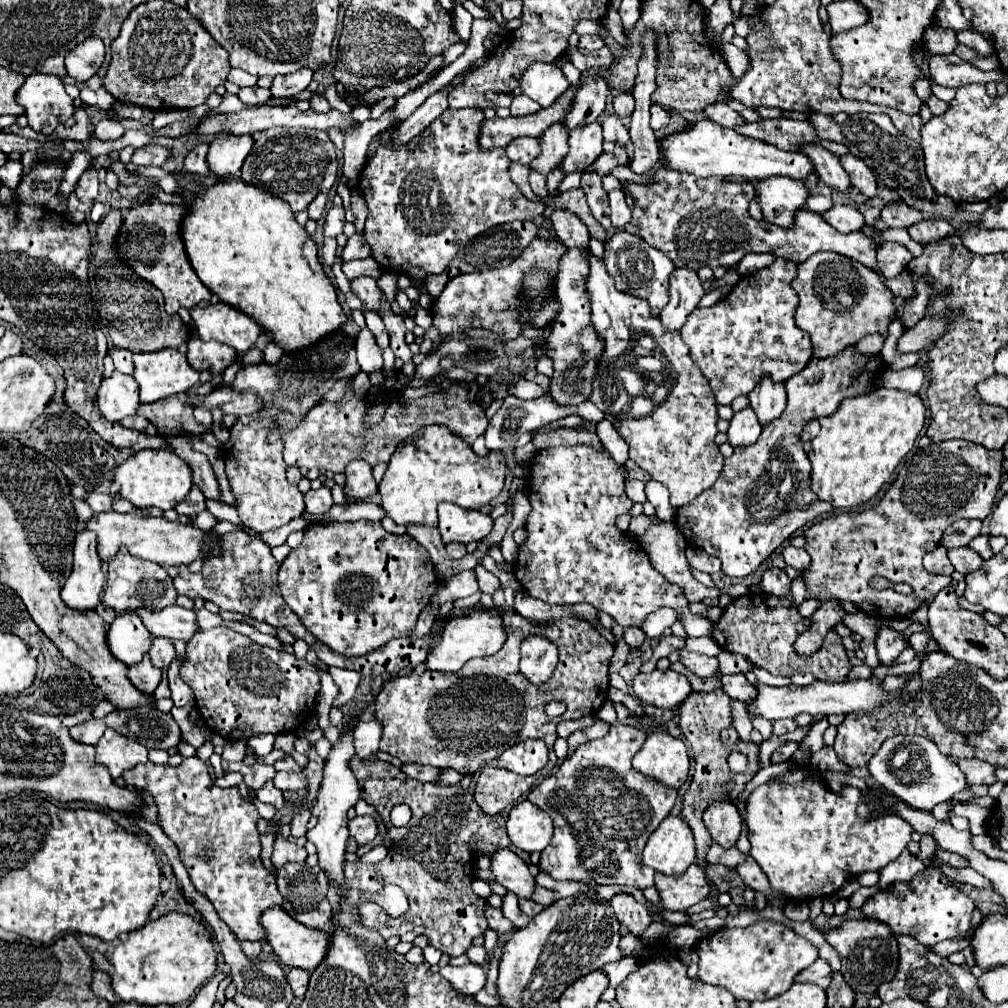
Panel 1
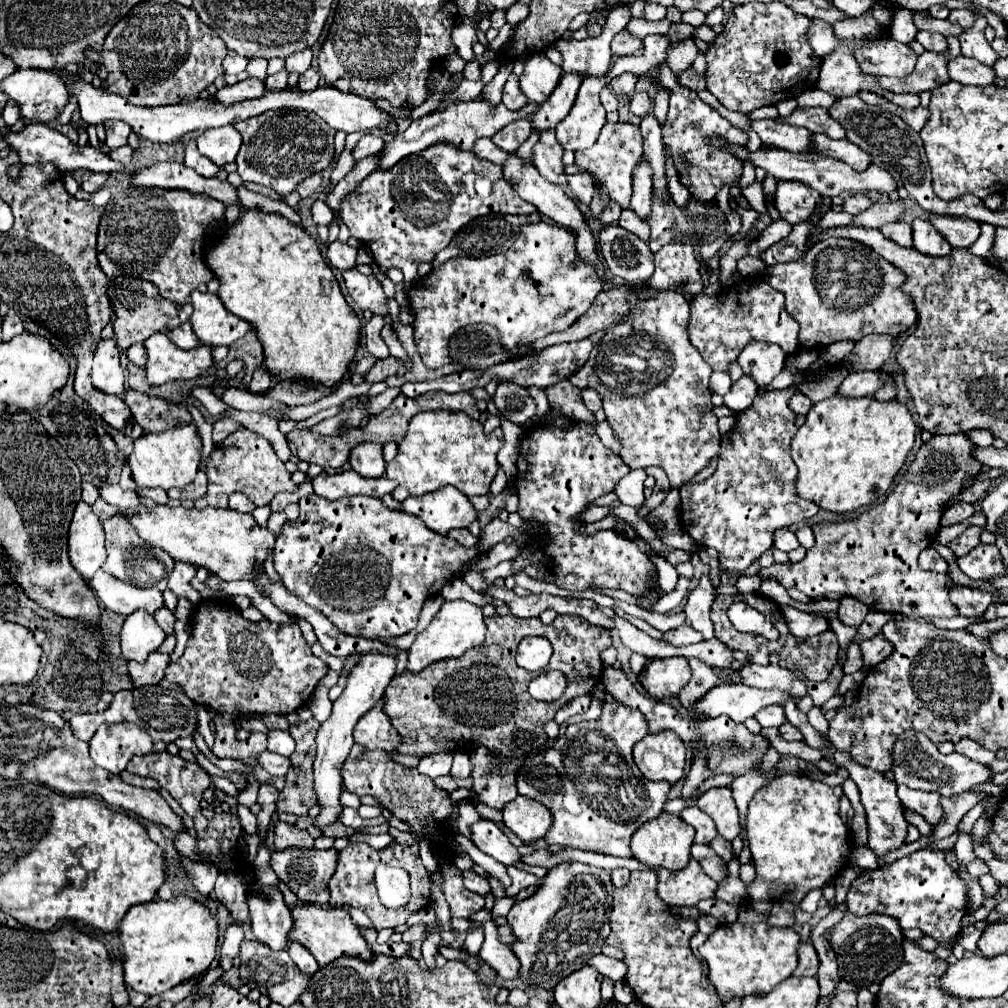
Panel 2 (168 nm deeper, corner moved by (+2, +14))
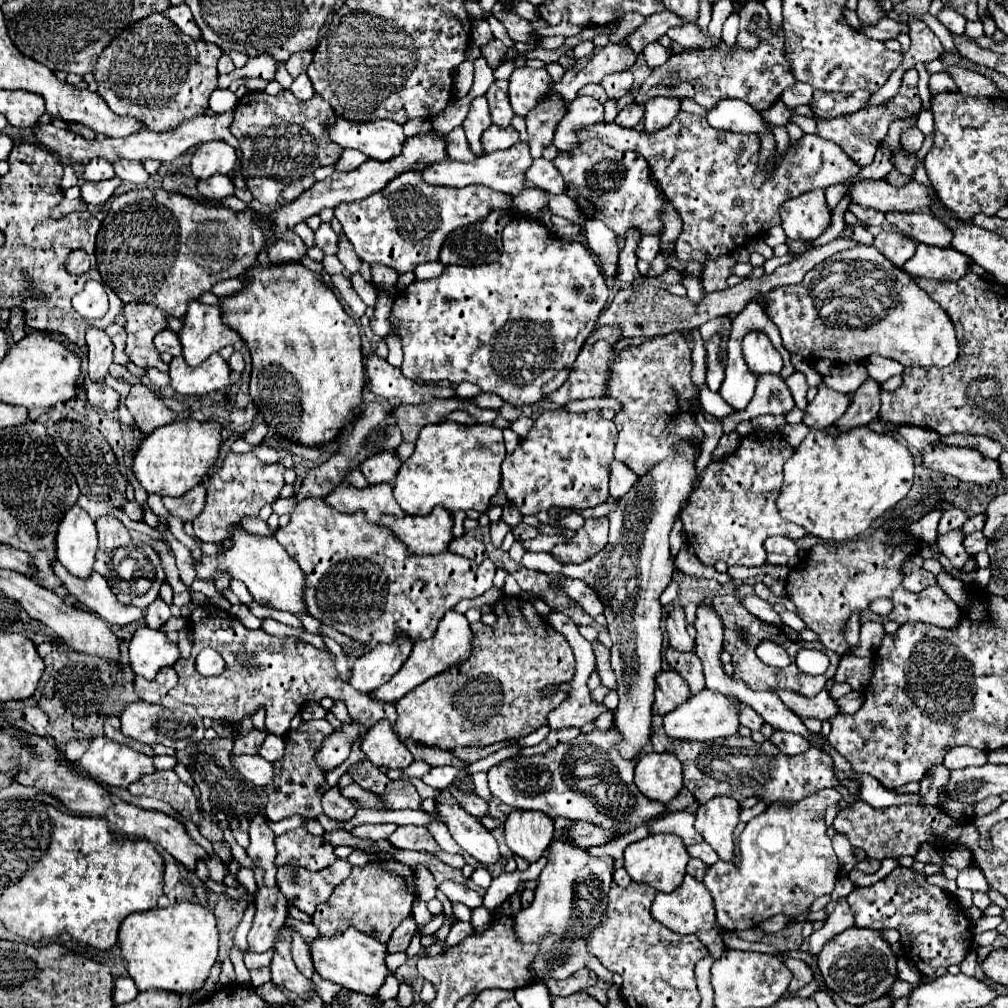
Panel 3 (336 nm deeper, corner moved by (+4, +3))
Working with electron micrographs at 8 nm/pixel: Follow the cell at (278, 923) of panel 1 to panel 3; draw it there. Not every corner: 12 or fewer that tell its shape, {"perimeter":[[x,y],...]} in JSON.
{"perimeter":[[349,927],[311,945],[315,971],[377,995],[387,947]]}

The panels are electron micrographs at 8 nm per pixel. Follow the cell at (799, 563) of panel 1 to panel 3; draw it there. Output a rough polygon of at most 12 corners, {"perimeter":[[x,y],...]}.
{"perimeter":[[769,537],[763,547],[767,553],[795,557],[795,541],[787,537]]}

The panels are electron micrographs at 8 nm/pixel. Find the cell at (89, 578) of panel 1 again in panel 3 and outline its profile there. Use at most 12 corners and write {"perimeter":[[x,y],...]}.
{"perimeter":[[79,505],[59,521],[57,559],[69,573],[93,571],[97,531]]}

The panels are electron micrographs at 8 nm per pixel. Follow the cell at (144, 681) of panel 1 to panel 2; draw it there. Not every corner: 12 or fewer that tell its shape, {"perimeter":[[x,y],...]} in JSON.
{"perimeter":[[151,652],[145,662],[129,660],[135,686],[159,684],[167,654]]}

